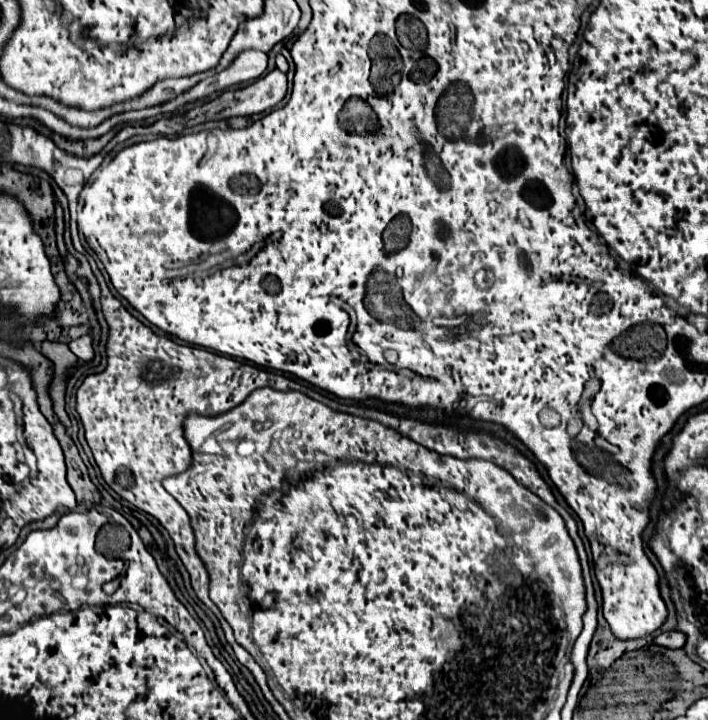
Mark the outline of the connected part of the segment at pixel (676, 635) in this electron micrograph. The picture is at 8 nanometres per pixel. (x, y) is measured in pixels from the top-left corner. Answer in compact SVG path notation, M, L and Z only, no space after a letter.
M671 630L671 632L663 632L663 634L655 636L653 642L655 642L657 646L677 650L677 648L683 648L683 644L685 644L685 634L677 632L677 630Z

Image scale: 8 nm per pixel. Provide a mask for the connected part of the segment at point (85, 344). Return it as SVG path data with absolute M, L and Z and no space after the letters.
M89 334L71 342L69 348L83 362L94 358L93 339Z

